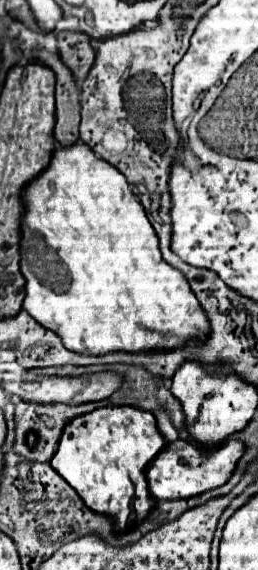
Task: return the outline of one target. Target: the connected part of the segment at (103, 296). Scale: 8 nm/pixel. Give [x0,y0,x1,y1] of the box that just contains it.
[19,140,209,354]

